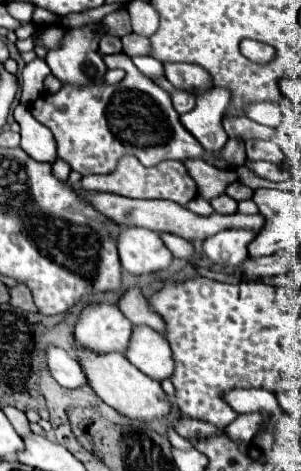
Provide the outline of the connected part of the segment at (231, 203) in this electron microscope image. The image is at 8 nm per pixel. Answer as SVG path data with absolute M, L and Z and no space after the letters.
M227 194L217 196L217 200L213 200L211 206L213 206L215 212L219 212L219 214L235 214L235 212L237 212L237 202L235 202L231 196L227 196Z

